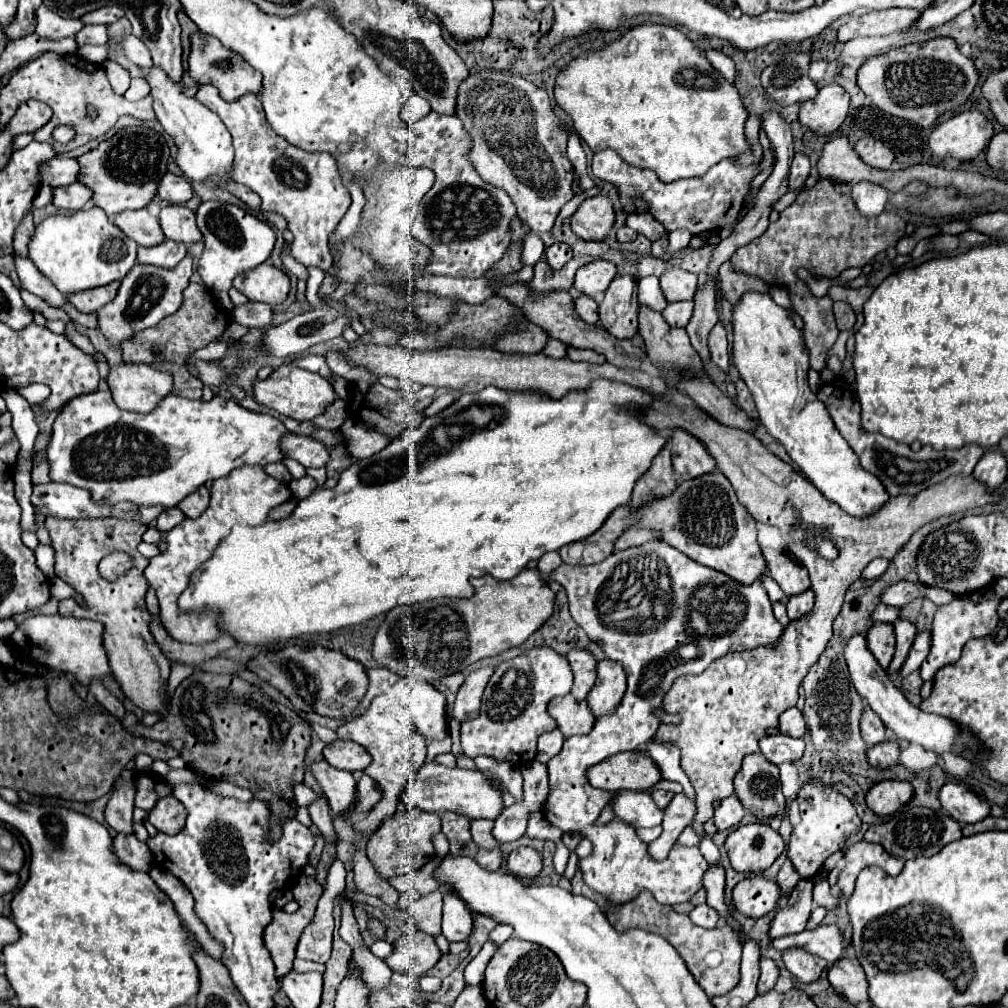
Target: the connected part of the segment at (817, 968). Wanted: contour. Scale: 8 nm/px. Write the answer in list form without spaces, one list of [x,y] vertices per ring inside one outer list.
[[[787,949],[783,953],[783,963],[785,963],[787,971],[799,983],[813,983],[813,981],[817,981],[821,971],[827,967],[825,959],[819,959],[815,955],[809,955],[807,951],[799,951],[799,949]]]

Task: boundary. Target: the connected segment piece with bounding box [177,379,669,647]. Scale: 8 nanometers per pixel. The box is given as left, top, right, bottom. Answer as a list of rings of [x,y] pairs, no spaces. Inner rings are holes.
[[[599,379],[591,383],[585,391],[569,391],[565,397],[553,401],[537,391],[499,391],[495,387],[487,387],[479,393],[461,395],[453,405],[433,417],[425,417],[425,421],[417,429],[403,431],[397,439],[393,439],[383,451],[367,457],[357,459],[349,469],[345,469],[333,489],[315,489],[309,497],[301,499],[295,511],[281,521],[267,521],[263,525],[247,525],[239,523],[231,529],[231,533],[221,539],[215,547],[213,555],[193,573],[189,587],[179,595],[179,609],[181,611],[209,611],[215,615],[217,627],[231,635],[241,645],[251,647],[279,647],[285,645],[289,639],[301,635],[315,635],[315,633],[331,633],[343,627],[353,627],[367,623],[369,619],[389,613],[397,605],[413,605],[421,601],[431,601],[435,597],[471,597],[473,585],[469,583],[471,577],[481,577],[491,573],[499,581],[507,581],[515,577],[531,559],[539,559],[545,551],[557,551],[563,545],[573,541],[585,539],[595,533],[609,513],[625,505],[631,499],[633,483],[639,475],[647,471],[653,457],[659,449],[669,441],[667,437],[655,433],[649,425],[641,423],[637,415],[625,409],[627,403],[637,407],[645,407],[651,401],[651,395],[643,389],[637,389],[627,383],[617,383],[609,379]],[[495,411],[499,411],[499,419],[495,419]]]

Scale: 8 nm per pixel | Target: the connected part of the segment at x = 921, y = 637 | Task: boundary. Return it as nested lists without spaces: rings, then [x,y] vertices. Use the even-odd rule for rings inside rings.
[[[919,631],[917,633],[917,639],[909,651],[909,657],[907,657],[907,663],[903,665],[903,671],[899,673],[901,677],[907,677],[909,673],[917,671],[921,667],[921,663],[927,659],[931,651],[931,631]]]

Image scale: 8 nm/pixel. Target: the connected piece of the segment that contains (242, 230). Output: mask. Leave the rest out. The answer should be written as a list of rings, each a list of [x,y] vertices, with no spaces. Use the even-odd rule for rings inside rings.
[[[205,201],[197,209],[197,225],[205,239],[205,251],[199,259],[199,273],[211,291],[229,291],[237,275],[265,263],[275,247],[273,229],[237,205]]]

